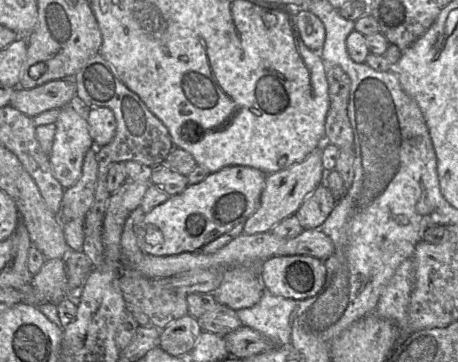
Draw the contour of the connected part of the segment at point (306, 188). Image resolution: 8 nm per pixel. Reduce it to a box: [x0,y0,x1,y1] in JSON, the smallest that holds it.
[243,145,326,235]

